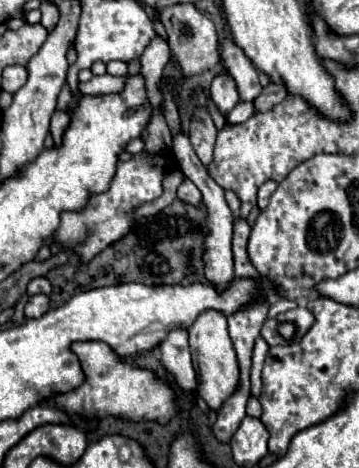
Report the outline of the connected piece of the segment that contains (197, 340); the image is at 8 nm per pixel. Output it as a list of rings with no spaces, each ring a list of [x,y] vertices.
[[[207,309],[207,313],[201,313],[195,319],[195,325],[191,325],[189,329],[189,345],[193,367],[197,373],[197,391],[211,409],[219,409],[221,403],[237,389],[239,381],[237,357],[227,333],[227,317],[223,317],[223,313],[215,313],[215,309]]]

